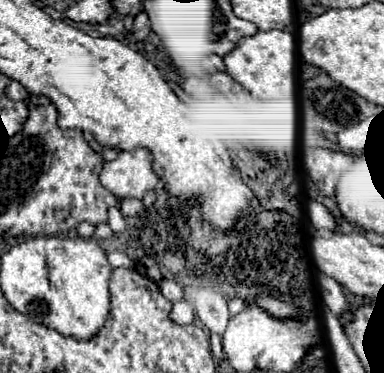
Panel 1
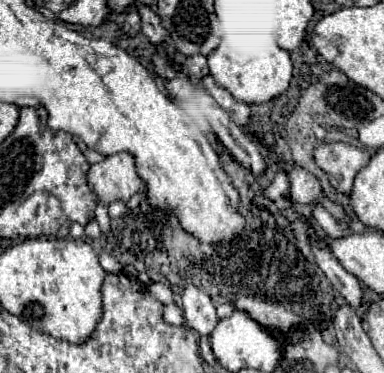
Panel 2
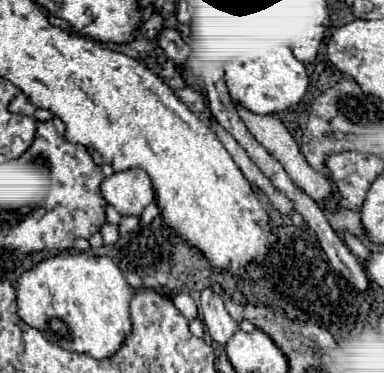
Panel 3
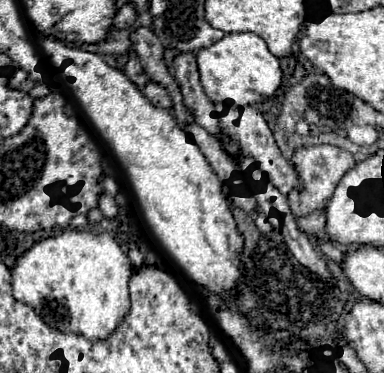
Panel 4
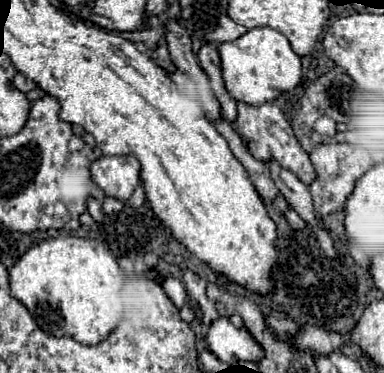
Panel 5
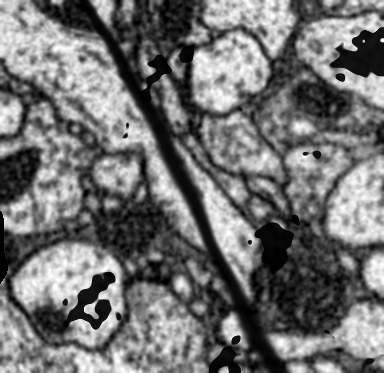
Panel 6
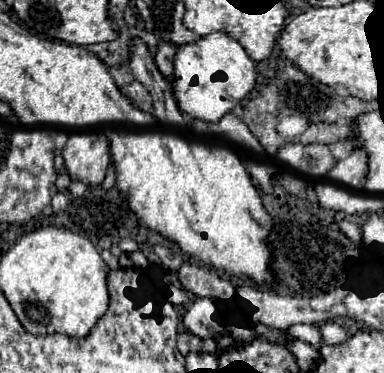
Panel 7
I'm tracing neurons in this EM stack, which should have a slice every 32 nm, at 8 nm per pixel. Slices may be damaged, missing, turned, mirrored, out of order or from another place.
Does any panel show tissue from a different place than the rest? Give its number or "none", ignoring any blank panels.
none

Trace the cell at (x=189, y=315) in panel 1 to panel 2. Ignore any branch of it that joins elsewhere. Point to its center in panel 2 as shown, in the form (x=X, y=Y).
(x=173, y=315)

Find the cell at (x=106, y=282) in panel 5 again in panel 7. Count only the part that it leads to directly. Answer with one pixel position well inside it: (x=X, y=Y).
(x=58, y=284)

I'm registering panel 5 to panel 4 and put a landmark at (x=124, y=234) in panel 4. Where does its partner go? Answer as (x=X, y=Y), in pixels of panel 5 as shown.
(x=113, y=242)

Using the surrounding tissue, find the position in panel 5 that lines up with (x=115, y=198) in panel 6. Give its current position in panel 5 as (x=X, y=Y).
(x=112, y=200)

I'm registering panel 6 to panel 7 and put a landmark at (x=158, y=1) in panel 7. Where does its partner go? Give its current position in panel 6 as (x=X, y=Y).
(x=172, y=4)

